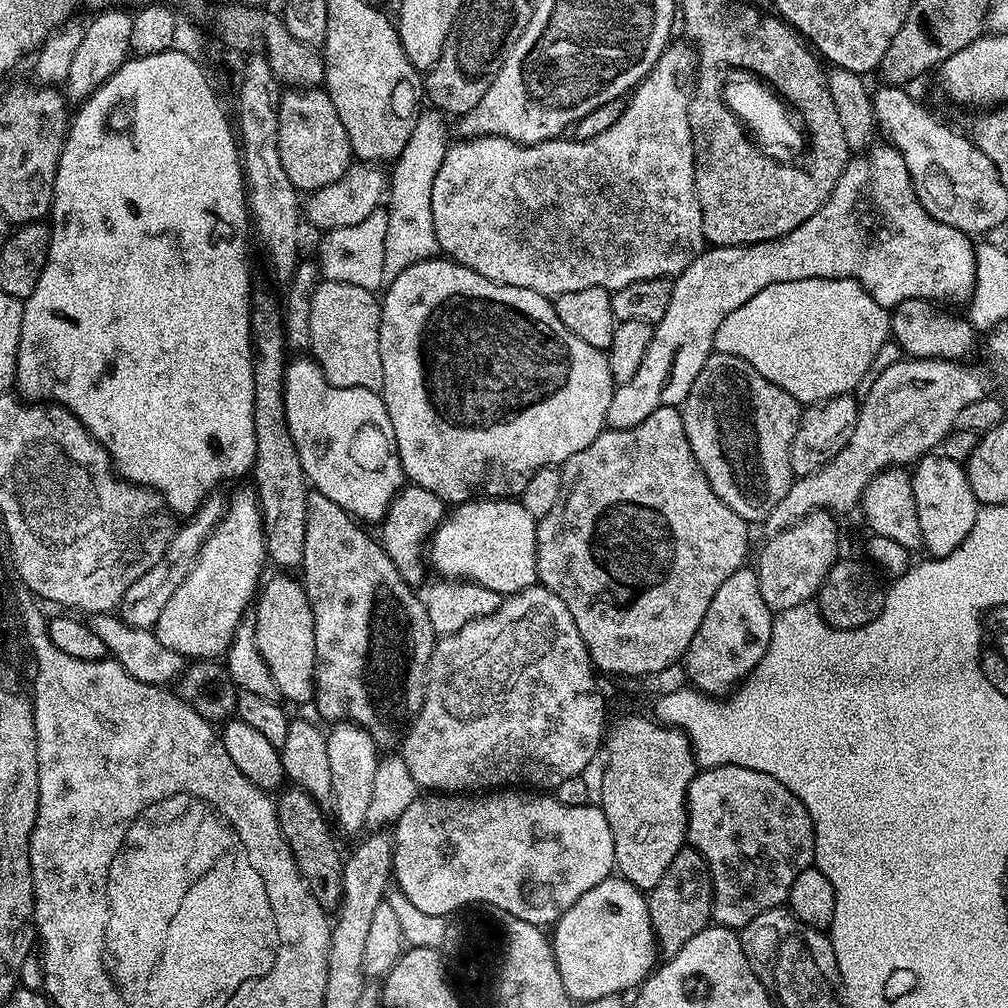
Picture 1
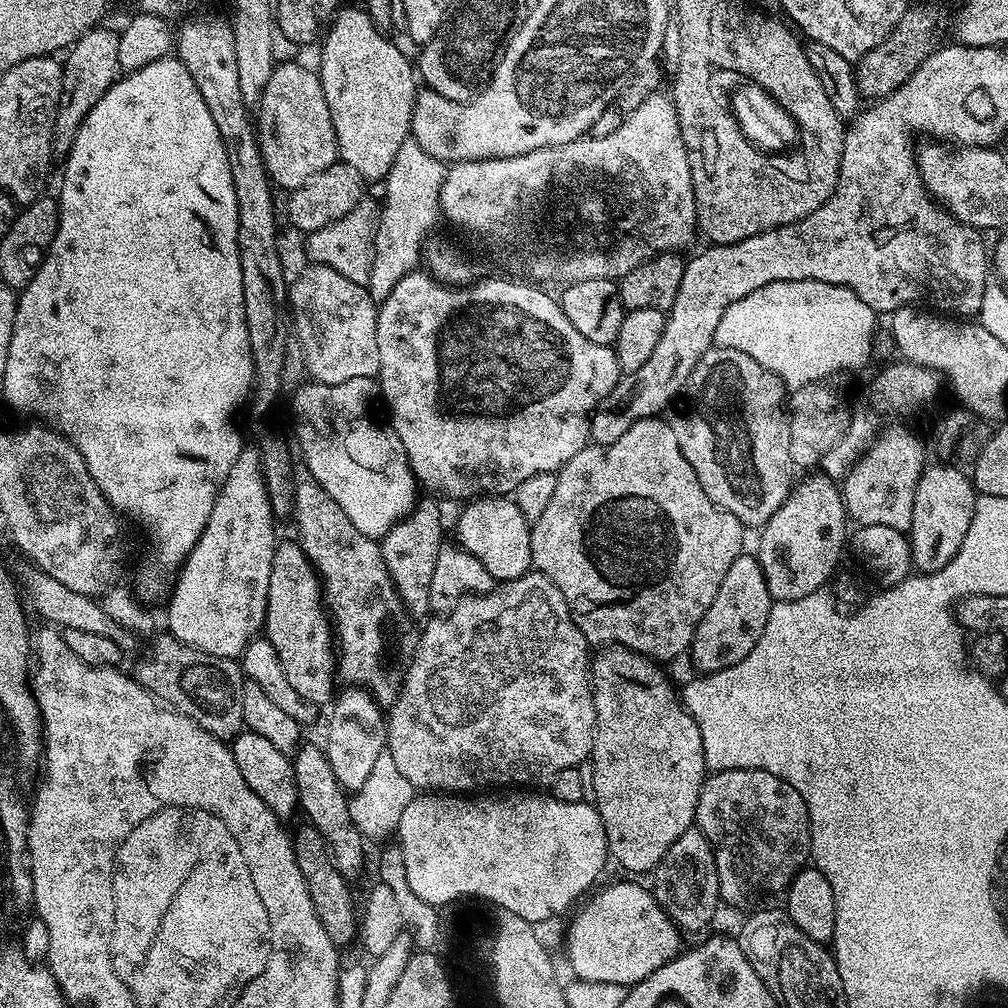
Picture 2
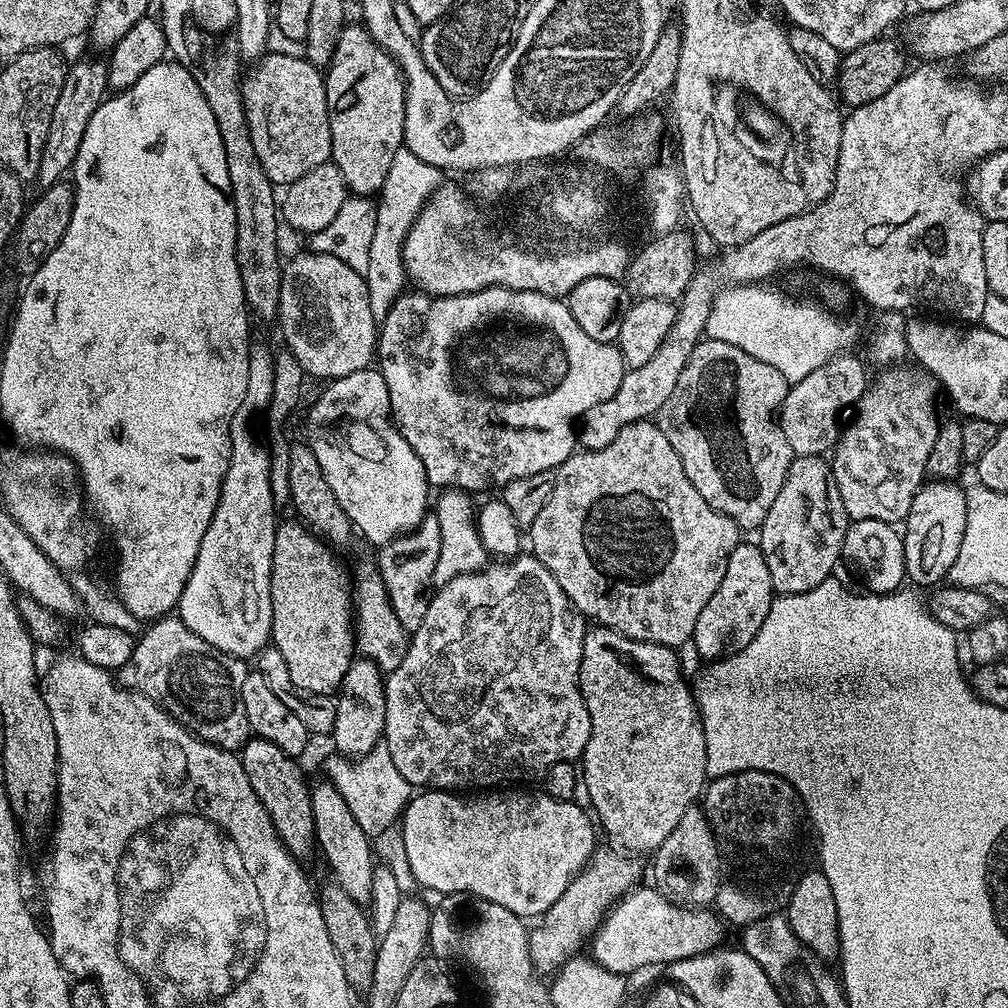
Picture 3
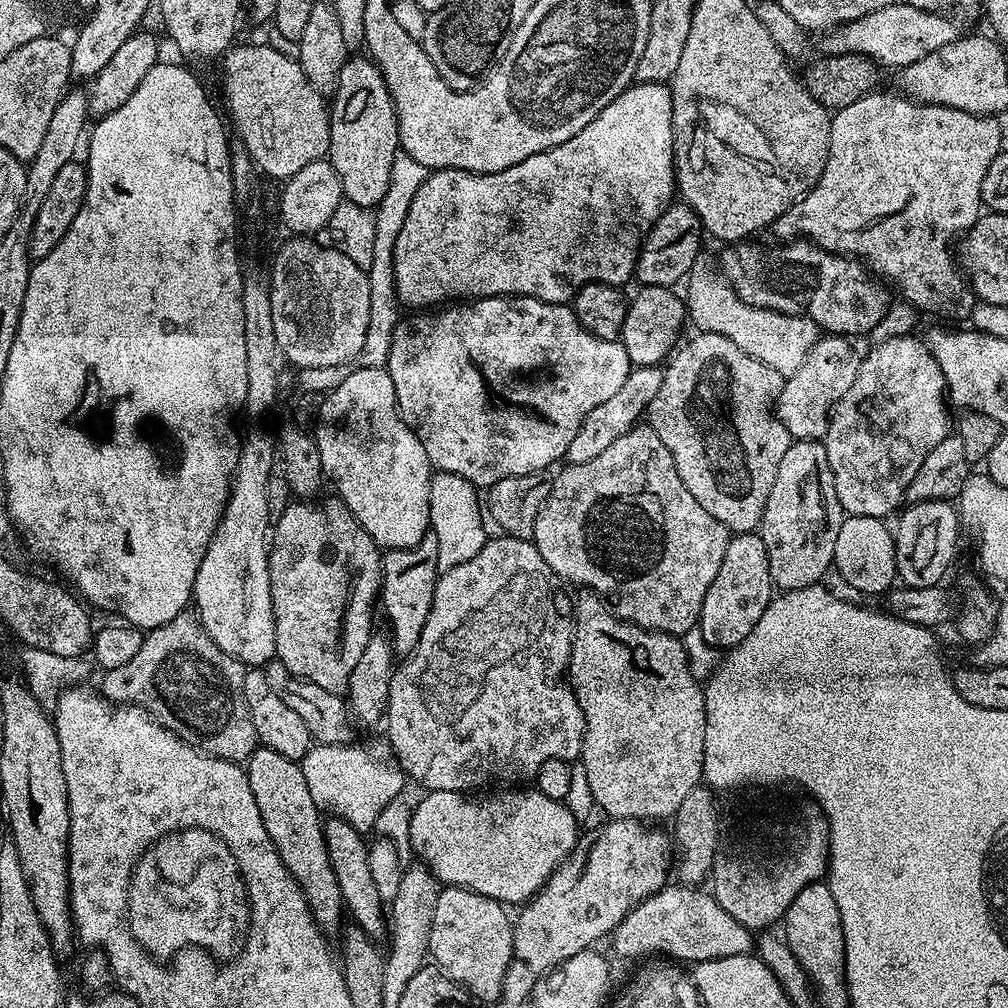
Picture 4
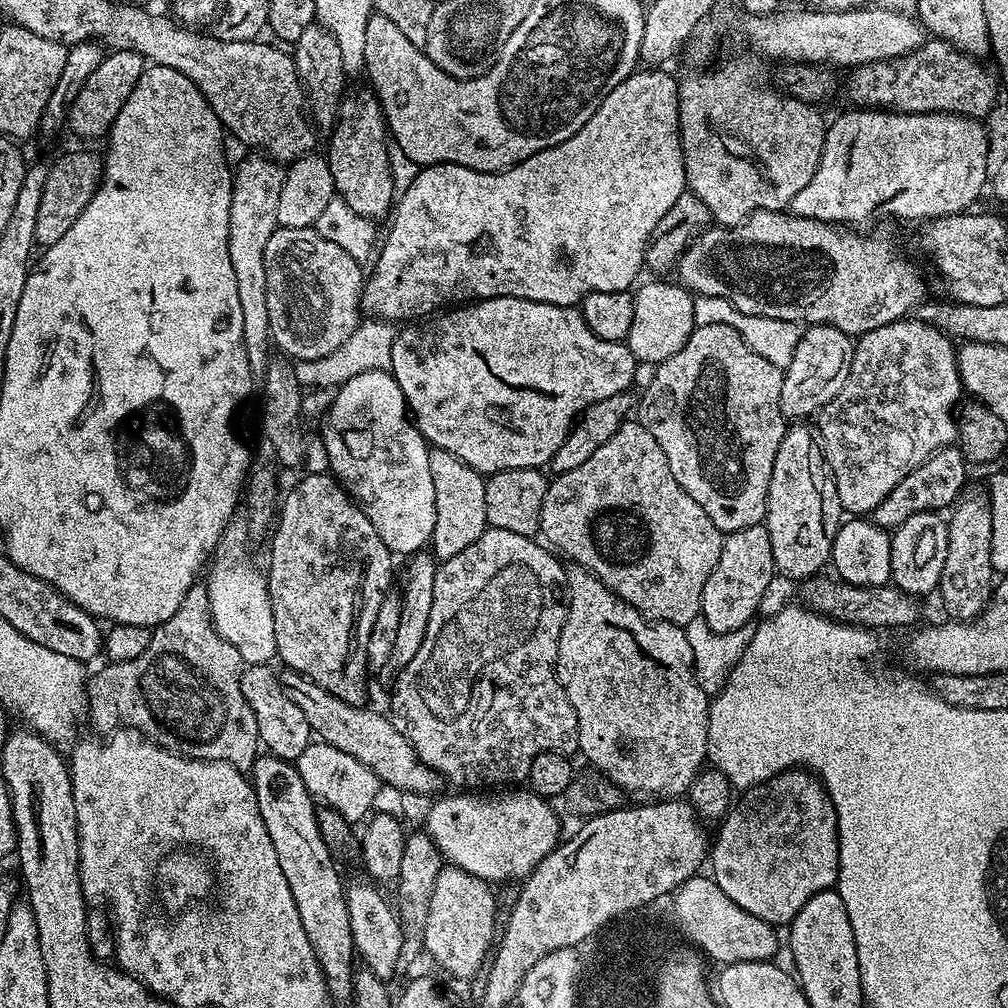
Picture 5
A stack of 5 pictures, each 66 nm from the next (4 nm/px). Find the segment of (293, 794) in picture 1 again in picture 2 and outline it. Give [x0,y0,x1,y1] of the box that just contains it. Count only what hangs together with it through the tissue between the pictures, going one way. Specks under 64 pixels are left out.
[291,822,358,950]

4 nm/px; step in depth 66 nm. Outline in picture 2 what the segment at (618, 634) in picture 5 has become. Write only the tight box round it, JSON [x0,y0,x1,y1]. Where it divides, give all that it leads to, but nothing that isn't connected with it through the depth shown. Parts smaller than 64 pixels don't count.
[590,646,706,873]

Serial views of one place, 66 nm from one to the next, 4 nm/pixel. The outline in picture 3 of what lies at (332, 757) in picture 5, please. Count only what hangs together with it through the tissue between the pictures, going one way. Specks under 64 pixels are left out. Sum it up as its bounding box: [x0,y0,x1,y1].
[325,740,412,838]

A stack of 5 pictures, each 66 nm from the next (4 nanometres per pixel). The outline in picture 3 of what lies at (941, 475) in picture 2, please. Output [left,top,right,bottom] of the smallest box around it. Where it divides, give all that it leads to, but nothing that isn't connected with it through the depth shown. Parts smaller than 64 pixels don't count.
[902,482,966,586]

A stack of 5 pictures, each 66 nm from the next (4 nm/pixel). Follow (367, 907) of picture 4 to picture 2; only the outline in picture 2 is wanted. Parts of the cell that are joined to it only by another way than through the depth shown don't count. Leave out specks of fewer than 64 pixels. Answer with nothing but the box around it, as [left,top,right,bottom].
[291,743,366,882]

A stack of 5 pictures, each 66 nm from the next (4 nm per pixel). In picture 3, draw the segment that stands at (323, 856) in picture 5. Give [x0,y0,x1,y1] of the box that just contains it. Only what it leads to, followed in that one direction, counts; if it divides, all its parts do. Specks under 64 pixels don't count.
[238,738,316,862]

